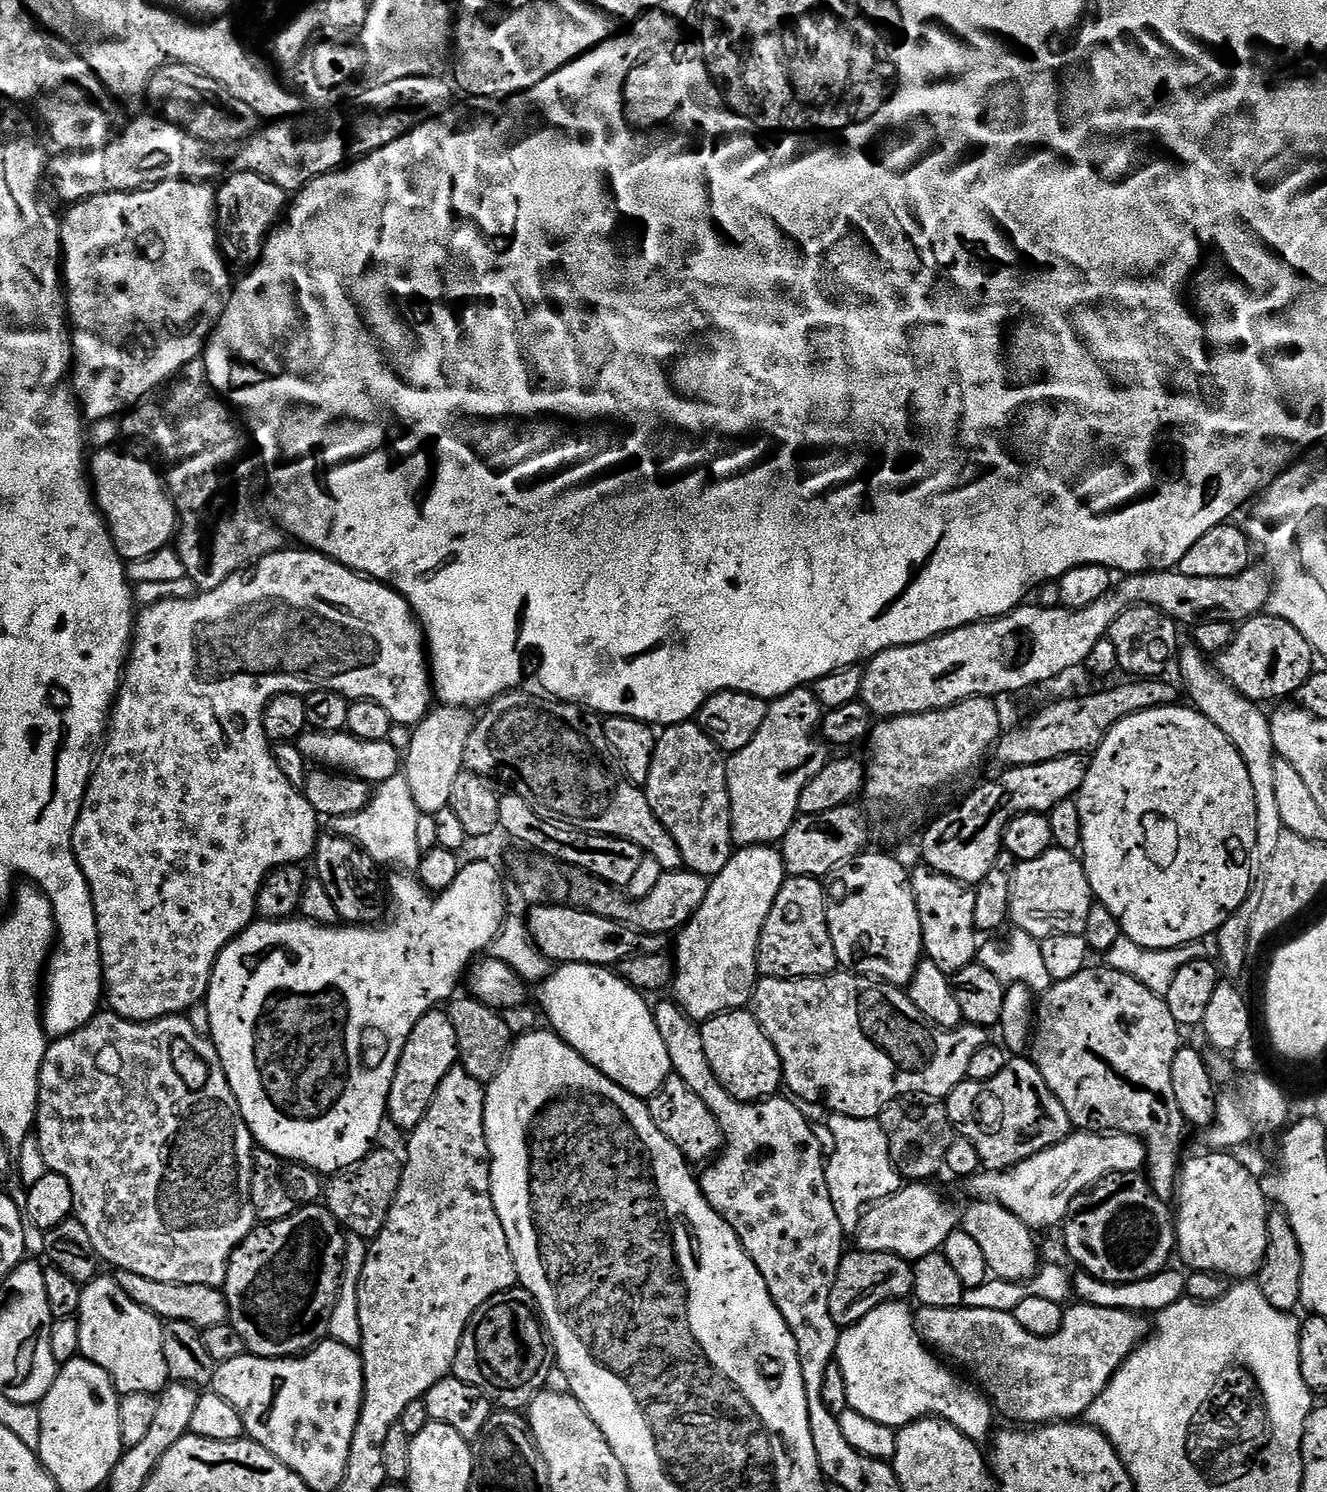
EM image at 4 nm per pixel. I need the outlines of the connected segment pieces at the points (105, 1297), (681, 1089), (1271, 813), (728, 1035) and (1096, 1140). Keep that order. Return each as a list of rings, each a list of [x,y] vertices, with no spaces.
[[[101,1274],[83,1285],[78,1319],[80,1356],[102,1366],[102,1370],[110,1374],[117,1392],[129,1396],[164,1391],[170,1382],[166,1358],[162,1354],[165,1321],[138,1306],[115,1278]]]
[[[674,1074],[669,1076],[655,1094],[647,1097],[646,1103],[650,1118],[654,1118],[654,1126],[658,1126],[658,1130],[662,1130],[662,1134],[678,1146],[685,1160],[693,1165],[711,1161],[723,1149],[724,1131],[718,1126],[714,1114],[710,1114],[710,1106],[706,1106],[706,1102],[702,1102],[702,1098],[682,1082],[682,1078]]]
[[[1188,642],[1188,645],[1181,647],[1178,652],[1178,665],[1180,664],[1180,680],[1179,683],[1182,685],[1184,683],[1184,688],[1188,691],[1188,696],[1190,699],[1191,707],[1195,708],[1197,712],[1200,712],[1206,718],[1210,718],[1210,722],[1214,722],[1214,726],[1218,726],[1218,730],[1222,730],[1222,734],[1226,734],[1226,738],[1230,738],[1230,742],[1235,746],[1238,750],[1238,754],[1242,754],[1242,762],[1246,762],[1246,774],[1250,774],[1250,786],[1254,786],[1254,802],[1256,803],[1256,809],[1258,810],[1258,838],[1256,839],[1256,851],[1255,855],[1258,857],[1259,863],[1261,865],[1267,866],[1270,862],[1270,858],[1274,858],[1274,850],[1278,847],[1278,838],[1286,831],[1284,827],[1284,823],[1282,822],[1282,814],[1278,811],[1278,774],[1276,773],[1276,762],[1277,762],[1277,754],[1276,747],[1274,746],[1274,734],[1272,733],[1272,721],[1270,719],[1269,713],[1266,711],[1263,712],[1261,705],[1254,700],[1248,700],[1244,697],[1241,692],[1238,690],[1234,690],[1234,686],[1230,686],[1230,682],[1226,682],[1226,678],[1220,675],[1219,671],[1215,667],[1212,668],[1208,665],[1209,657],[1205,654],[1205,652],[1196,647],[1195,643]]]
[[[733,1010],[712,1016],[700,1024],[702,1047],[722,1086],[736,1100],[763,1102],[775,1097],[784,1084],[784,1063],[774,1050],[774,1042],[748,1010]]]
[[[1076,1130],[1062,1142],[1018,1162],[1005,1172],[977,1172],[967,1181],[968,1192],[976,1200],[993,1200],[1002,1205],[1033,1230],[1052,1228],[1067,1217],[1081,1194],[1116,1172],[1140,1172],[1145,1164],[1146,1145],[1136,1136]]]

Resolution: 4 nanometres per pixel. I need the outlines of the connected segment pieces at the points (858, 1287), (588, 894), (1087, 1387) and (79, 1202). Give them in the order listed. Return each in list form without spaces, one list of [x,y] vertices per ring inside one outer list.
[[[845,1251],[834,1278],[834,1290],[830,1290],[830,1318],[834,1318],[837,1328],[843,1330],[884,1303],[907,1301],[913,1295],[914,1286],[913,1265],[902,1257],[885,1252]]]
[[[681,870],[679,872],[661,871],[658,886],[646,898],[633,900],[621,889],[606,883],[604,880],[595,880],[587,874],[577,875],[576,896],[581,905],[591,911],[611,920],[620,920],[623,924],[630,924],[640,932],[652,932],[656,936],[679,933],[690,918],[700,909],[708,893],[709,877],[699,876],[696,872]]]
[[[1083,1302],[1074,1304],[1065,1311],[1062,1326],[1058,1334],[1053,1336],[1035,1336],[1030,1334],[1030,1330],[1022,1330],[1015,1315],[1002,1310],[974,1310],[963,1306],[934,1309],[920,1306],[914,1313],[916,1328],[928,1348],[947,1358],[953,1365],[965,1364],[969,1374],[977,1380],[973,1381],[992,1401],[999,1415],[1001,1412],[1012,1420],[1021,1420],[1024,1426],[1043,1426],[1053,1422],[1072,1422],[1083,1417],[1094,1398],[1106,1390],[1116,1371],[1150,1335],[1149,1321],[1147,1324],[1143,1315],[1117,1308],[1099,1308]]]
[[[101,1010],[97,1012],[89,1024],[82,1026],[77,1032],[73,1032],[70,1036],[61,1036],[53,1039],[49,1043],[48,1053],[42,1062],[42,1070],[40,1071],[40,1101],[38,1102],[38,1110],[36,1111],[34,1136],[40,1142],[40,1150],[42,1158],[45,1160],[47,1171],[62,1174],[62,1178],[66,1178],[70,1182],[70,1190],[74,1190],[74,1202],[76,1203],[74,1209],[75,1219],[80,1220],[82,1226],[86,1226],[86,1234],[90,1234],[90,1242],[94,1242],[94,1250],[100,1255],[101,1261],[105,1265],[113,1264],[113,1269],[121,1272],[142,1274],[142,1278],[154,1278],[154,1282],[197,1284],[198,1286],[223,1289],[226,1282],[226,1274],[228,1273],[228,1259],[232,1256],[233,1250],[252,1233],[253,1228],[257,1227],[258,1224],[258,1217],[254,1210],[254,1202],[252,1201],[254,1141],[252,1139],[252,1131],[246,1126],[246,1122],[242,1118],[242,1110],[234,1098],[234,1090],[230,1090],[230,1082],[226,1078],[224,1067],[218,1058],[218,1050],[215,1044],[212,1043],[211,1039],[200,1036],[198,1030],[194,1030],[192,1023],[183,1015],[167,1016],[165,1020],[153,1020],[150,1024],[136,1024],[132,1020],[124,1020],[111,1010]]]

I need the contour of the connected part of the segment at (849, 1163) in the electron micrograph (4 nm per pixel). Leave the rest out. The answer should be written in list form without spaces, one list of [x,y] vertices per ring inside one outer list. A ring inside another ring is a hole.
[[[833,1113],[828,1119],[834,1152],[829,1155],[827,1189],[833,1203],[834,1214],[846,1234],[854,1234],[860,1226],[864,1211],[903,1187],[903,1179],[890,1158],[889,1139],[879,1119],[858,1119]]]

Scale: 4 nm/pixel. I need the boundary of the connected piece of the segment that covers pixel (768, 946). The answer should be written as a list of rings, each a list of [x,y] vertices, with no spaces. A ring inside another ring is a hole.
[[[788,876],[760,935],[760,974],[779,980],[830,976],[837,971],[836,951],[828,929],[826,888],[815,876]]]

